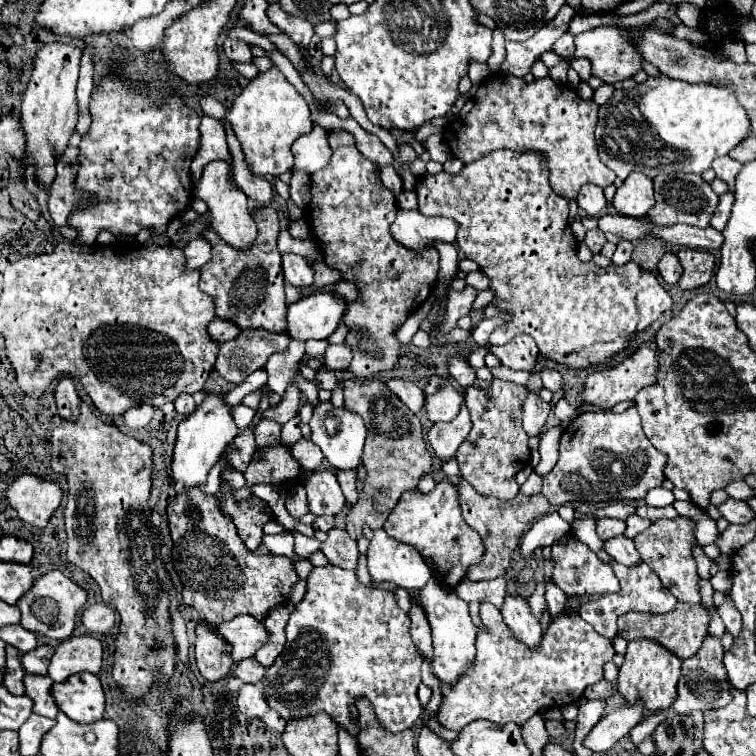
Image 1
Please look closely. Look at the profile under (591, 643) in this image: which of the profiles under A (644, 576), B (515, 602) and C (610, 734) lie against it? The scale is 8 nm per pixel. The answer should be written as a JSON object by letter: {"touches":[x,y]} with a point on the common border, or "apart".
{"A":{"touches":[594,628]},"B":{"touches":[515,636]},"C":"apart"}

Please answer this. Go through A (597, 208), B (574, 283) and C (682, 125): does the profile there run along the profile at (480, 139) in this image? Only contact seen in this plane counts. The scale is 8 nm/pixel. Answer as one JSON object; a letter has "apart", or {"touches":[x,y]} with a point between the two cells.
{"A":{"touches":[585,184]},"B":{"touches":[526,151]},"C":{"touches":[597,145]}}

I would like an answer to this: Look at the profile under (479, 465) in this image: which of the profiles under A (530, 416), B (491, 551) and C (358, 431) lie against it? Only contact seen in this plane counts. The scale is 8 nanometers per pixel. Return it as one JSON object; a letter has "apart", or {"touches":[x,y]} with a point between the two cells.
{"A":{"touches":[521,415]},"B":{"touches":[486,495]},"C":"apart"}

